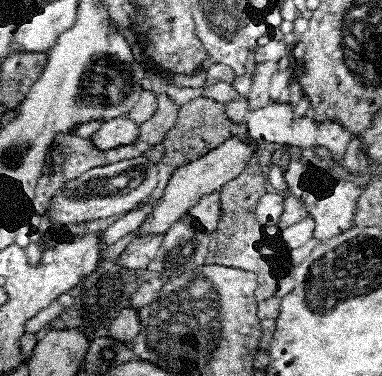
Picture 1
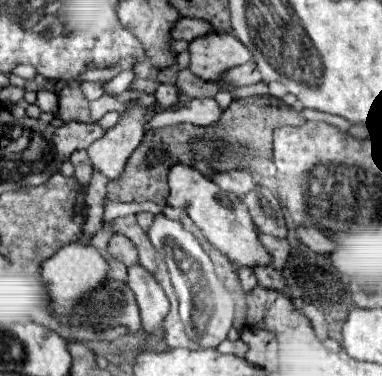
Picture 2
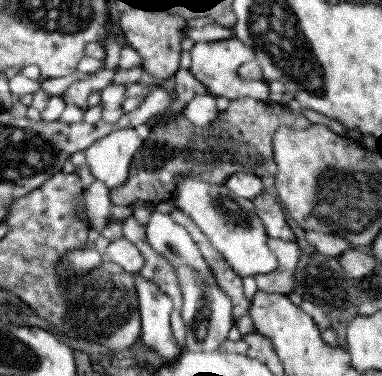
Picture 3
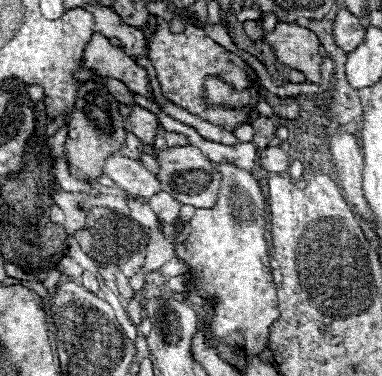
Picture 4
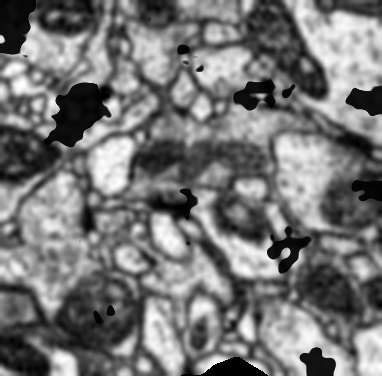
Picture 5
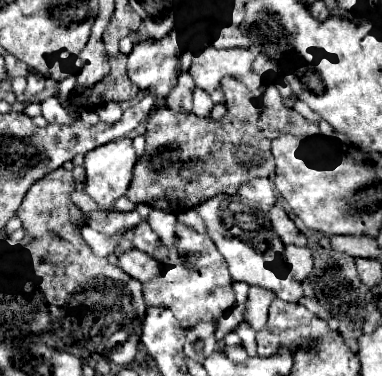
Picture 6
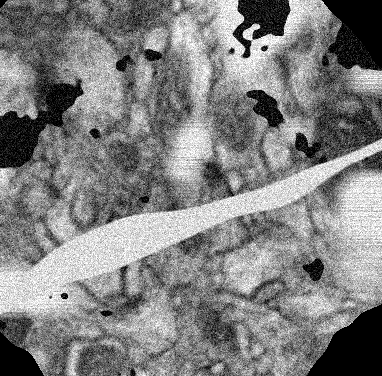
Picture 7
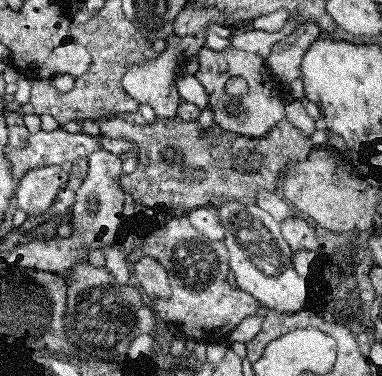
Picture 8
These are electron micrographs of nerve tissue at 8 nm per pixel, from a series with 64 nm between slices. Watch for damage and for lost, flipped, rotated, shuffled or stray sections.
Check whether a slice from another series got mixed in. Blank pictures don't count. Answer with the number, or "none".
4

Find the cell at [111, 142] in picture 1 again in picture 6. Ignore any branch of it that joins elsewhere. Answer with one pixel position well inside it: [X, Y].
[162, 338]

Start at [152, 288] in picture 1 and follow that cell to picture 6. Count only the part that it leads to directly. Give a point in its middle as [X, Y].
[357, 246]

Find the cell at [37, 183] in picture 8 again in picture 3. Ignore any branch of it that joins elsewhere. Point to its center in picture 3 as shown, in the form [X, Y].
[42, 226]

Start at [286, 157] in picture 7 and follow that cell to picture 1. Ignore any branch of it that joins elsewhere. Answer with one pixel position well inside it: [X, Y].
[146, 104]

